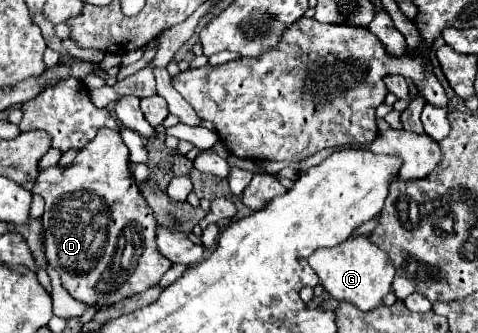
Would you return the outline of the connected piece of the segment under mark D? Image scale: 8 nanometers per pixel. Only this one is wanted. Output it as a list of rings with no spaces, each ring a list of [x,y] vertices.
[[[100,129],[100,133],[96,135],[96,139],[94,141],[90,141],[80,153],[78,153],[78,157],[74,159],[74,163],[72,165],[68,165],[68,167],[48,167],[48,169],[44,169],[44,171],[40,171],[40,175],[38,175],[38,179],[36,179],[36,185],[34,185],[34,193],[38,193],[38,195],[42,195],[44,199],[46,199],[46,211],[44,211],[44,229],[46,229],[46,259],[54,265],[54,269],[62,275],[62,285],[68,289],[68,293],[74,297],[74,299],[78,299],[78,301],[84,301],[84,303],[88,303],[88,305],[92,305],[92,303],[98,303],[98,305],[104,305],[104,307],[108,307],[108,305],[112,305],[112,303],[118,303],[118,301],[122,301],[122,299],[126,299],[126,297],[132,297],[132,295],[136,295],[136,293],[140,293],[140,291],[146,291],[148,287],[154,287],[160,279],[162,279],[162,275],[172,267],[172,263],[164,257],[164,255],[160,255],[158,251],[156,251],[156,219],[152,217],[152,209],[148,209],[148,205],[144,205],[144,197],[140,197],[140,185],[136,183],[136,179],[134,179],[134,175],[130,173],[130,153],[128,153],[128,147],[124,145],[124,141],[122,141],[122,135],[120,135],[120,131],[118,129]]]

